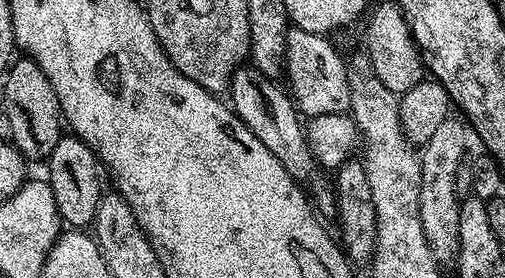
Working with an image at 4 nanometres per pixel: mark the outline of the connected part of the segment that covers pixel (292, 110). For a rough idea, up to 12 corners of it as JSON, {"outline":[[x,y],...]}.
{"outline":[[254,65],[230,106],[293,176],[317,171],[295,100]]}

